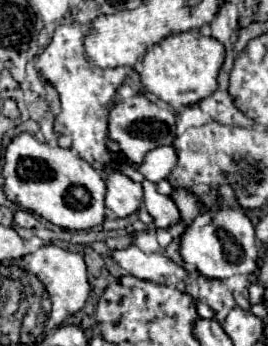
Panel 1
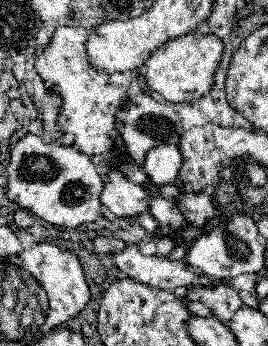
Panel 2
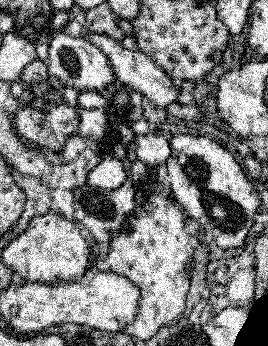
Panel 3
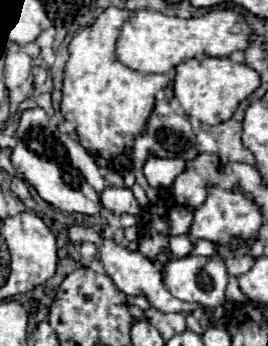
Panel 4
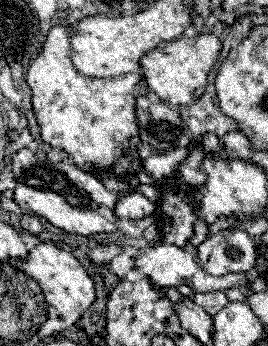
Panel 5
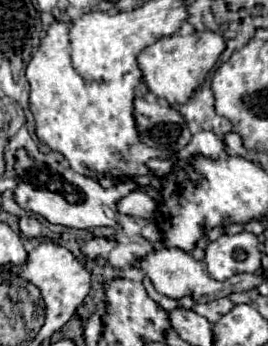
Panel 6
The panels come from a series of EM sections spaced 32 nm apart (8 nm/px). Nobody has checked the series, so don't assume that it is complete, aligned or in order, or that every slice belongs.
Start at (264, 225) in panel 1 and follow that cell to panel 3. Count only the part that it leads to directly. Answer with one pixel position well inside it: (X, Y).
(36, 70)

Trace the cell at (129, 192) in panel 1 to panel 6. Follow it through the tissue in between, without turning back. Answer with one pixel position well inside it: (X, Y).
(137, 205)

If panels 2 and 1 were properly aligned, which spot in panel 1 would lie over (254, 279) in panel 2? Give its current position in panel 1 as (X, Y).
(247, 280)

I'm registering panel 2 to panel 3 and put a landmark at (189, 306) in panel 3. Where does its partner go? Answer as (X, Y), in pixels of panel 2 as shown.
(30, 71)

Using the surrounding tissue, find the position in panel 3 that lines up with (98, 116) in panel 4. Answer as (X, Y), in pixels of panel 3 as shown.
(165, 232)

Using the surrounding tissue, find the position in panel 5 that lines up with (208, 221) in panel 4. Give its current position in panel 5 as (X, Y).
(218, 195)

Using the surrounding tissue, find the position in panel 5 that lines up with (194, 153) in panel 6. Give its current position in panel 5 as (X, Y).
(195, 154)

